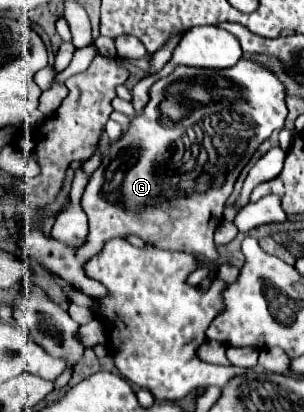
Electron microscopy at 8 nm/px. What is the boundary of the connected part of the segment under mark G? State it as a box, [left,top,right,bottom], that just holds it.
[22,58,288,296]

